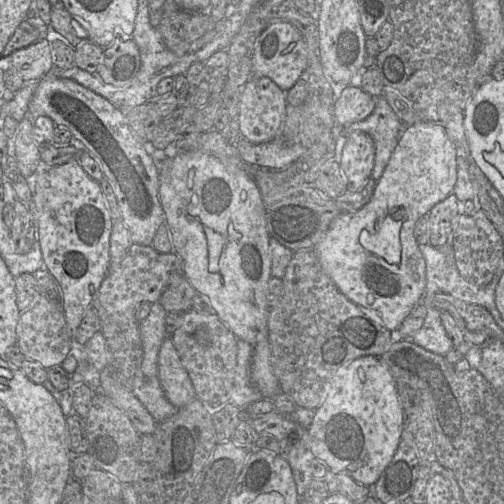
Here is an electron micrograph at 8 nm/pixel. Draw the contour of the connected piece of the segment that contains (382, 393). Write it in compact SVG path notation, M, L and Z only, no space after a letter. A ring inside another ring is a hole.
M362 356L333 378L308 428L309 450L330 471L346 474L372 490L397 450L404 424L405 414L392 374L380 358ZM352 462L359 463L358 469L348 469Z

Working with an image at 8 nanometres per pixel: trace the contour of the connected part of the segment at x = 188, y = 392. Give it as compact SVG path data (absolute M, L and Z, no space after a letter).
M169 335L160 346L158 367L161 386L175 407L182 408L196 398L192 380Z

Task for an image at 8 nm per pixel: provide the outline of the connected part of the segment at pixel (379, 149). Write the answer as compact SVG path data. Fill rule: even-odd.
M380 96L376 98L376 106L374 111L366 119L353 122L345 127L342 127L342 133L346 133L346 136L348 136L348 134L353 131L363 131L372 137L375 144L375 162L371 177L378 181L382 176L391 155L398 144L404 127L405 125L395 114L386 98L384 96Z

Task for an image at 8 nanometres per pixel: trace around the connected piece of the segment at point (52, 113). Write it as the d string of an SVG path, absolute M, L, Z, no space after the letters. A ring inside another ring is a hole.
M47 74L40 81L24 118L19 122L15 136L15 152L21 175L29 177L36 173L41 162L40 146L33 136L33 126L39 116L52 118L56 125L68 128L74 140L72 145L87 151L100 165L114 190L122 220L129 229L134 243L151 246L161 225L165 224L165 212L159 196L159 163L153 158L150 145L144 144L133 133L126 112L112 102L72 79Z

